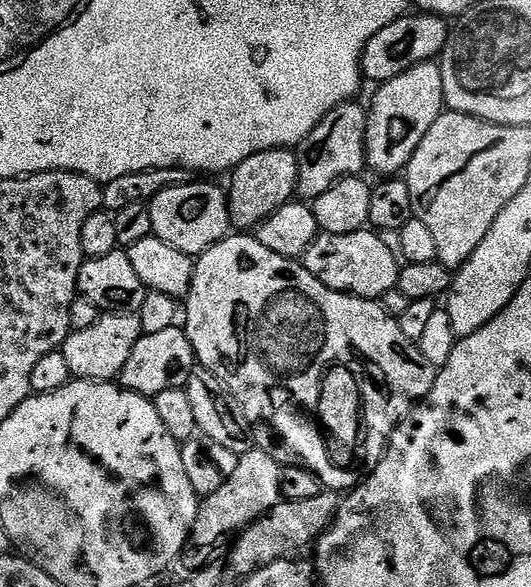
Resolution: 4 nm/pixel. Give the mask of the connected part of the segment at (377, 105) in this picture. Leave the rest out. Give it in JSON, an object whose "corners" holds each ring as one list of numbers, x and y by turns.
{"corners":[[437,62,420,64,399,74,399,78,384,81,378,88,381,89,374,94,373,101,367,104,365,158,370,169,385,172,381,174,397,174,408,165,419,142,423,142,423,134,427,134,446,111,441,65]]}

